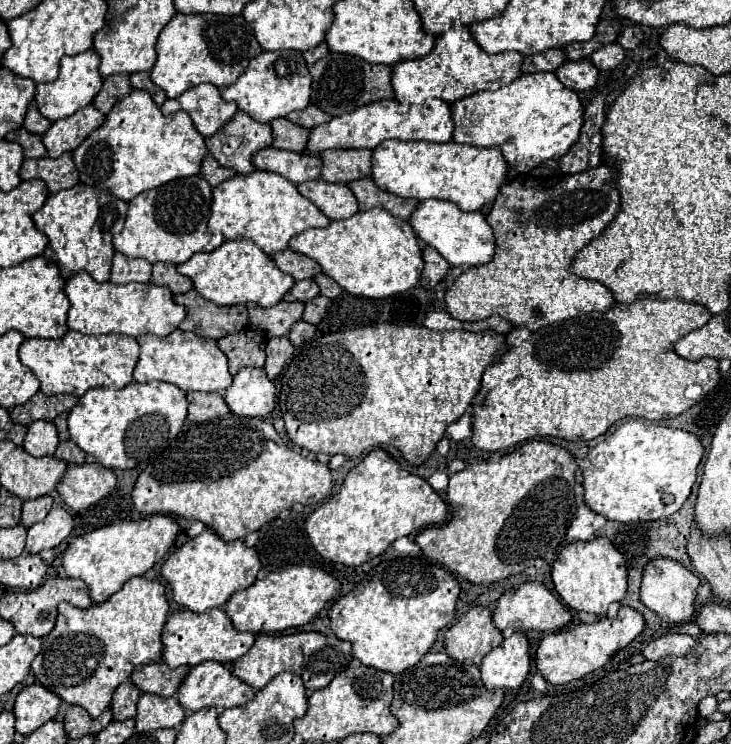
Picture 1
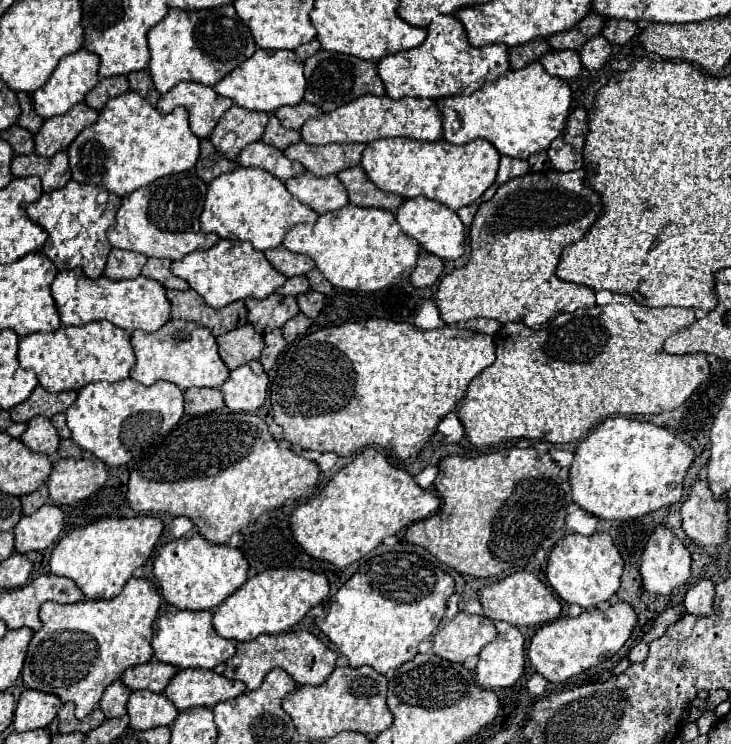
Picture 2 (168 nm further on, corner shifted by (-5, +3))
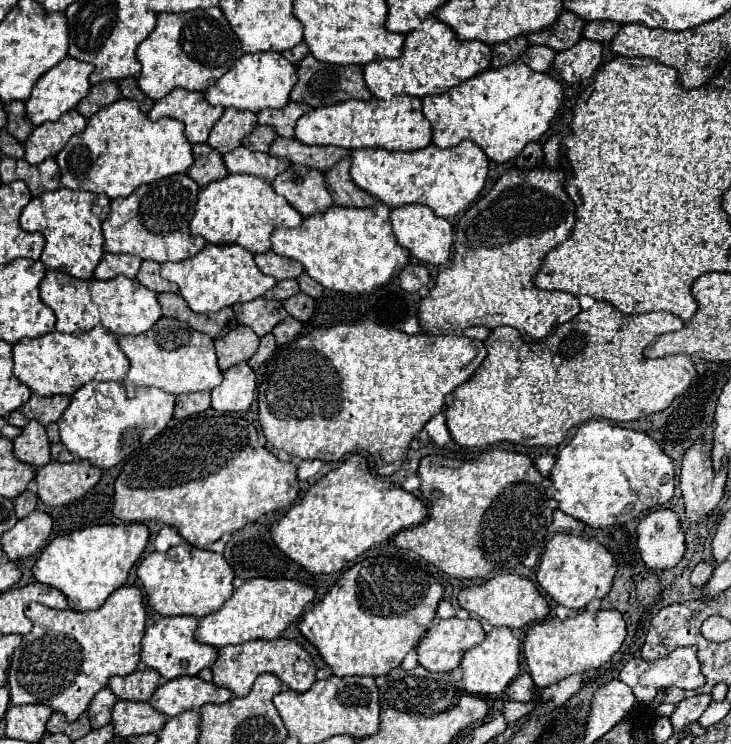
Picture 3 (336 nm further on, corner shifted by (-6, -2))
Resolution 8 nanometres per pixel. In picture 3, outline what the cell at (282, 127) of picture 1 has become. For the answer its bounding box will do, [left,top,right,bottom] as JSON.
[242,126,276,152]

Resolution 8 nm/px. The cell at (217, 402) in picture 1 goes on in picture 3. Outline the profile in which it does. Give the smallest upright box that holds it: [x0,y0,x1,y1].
[174,392,210,418]

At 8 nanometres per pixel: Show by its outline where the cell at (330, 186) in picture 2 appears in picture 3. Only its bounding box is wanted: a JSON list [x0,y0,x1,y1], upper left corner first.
[270,164,332,216]

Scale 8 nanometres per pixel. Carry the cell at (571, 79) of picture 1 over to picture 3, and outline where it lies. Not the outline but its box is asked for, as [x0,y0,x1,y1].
[520,46,556,72]

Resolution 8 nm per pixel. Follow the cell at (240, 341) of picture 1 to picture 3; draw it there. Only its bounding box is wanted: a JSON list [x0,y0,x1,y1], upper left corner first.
[214,326,260,370]

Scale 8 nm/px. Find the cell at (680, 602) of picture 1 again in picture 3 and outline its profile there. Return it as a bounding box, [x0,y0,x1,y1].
[638,510,684,572]

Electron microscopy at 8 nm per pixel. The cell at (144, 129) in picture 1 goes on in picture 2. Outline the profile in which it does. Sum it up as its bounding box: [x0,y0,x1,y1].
[67,91,199,197]

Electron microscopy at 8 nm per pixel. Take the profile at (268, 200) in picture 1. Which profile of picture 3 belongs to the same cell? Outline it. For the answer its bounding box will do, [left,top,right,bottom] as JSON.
[188,174,302,255]

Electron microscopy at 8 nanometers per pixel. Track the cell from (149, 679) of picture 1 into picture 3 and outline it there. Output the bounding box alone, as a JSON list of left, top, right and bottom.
[108,668,160,702]

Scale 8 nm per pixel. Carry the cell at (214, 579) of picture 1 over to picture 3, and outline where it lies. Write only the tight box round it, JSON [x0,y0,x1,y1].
[136,542,234,618]

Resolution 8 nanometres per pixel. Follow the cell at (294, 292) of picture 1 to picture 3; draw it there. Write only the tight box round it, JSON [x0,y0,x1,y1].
[264,280,298,300]

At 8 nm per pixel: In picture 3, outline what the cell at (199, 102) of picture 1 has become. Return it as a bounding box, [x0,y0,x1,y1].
[148,88,222,144]

